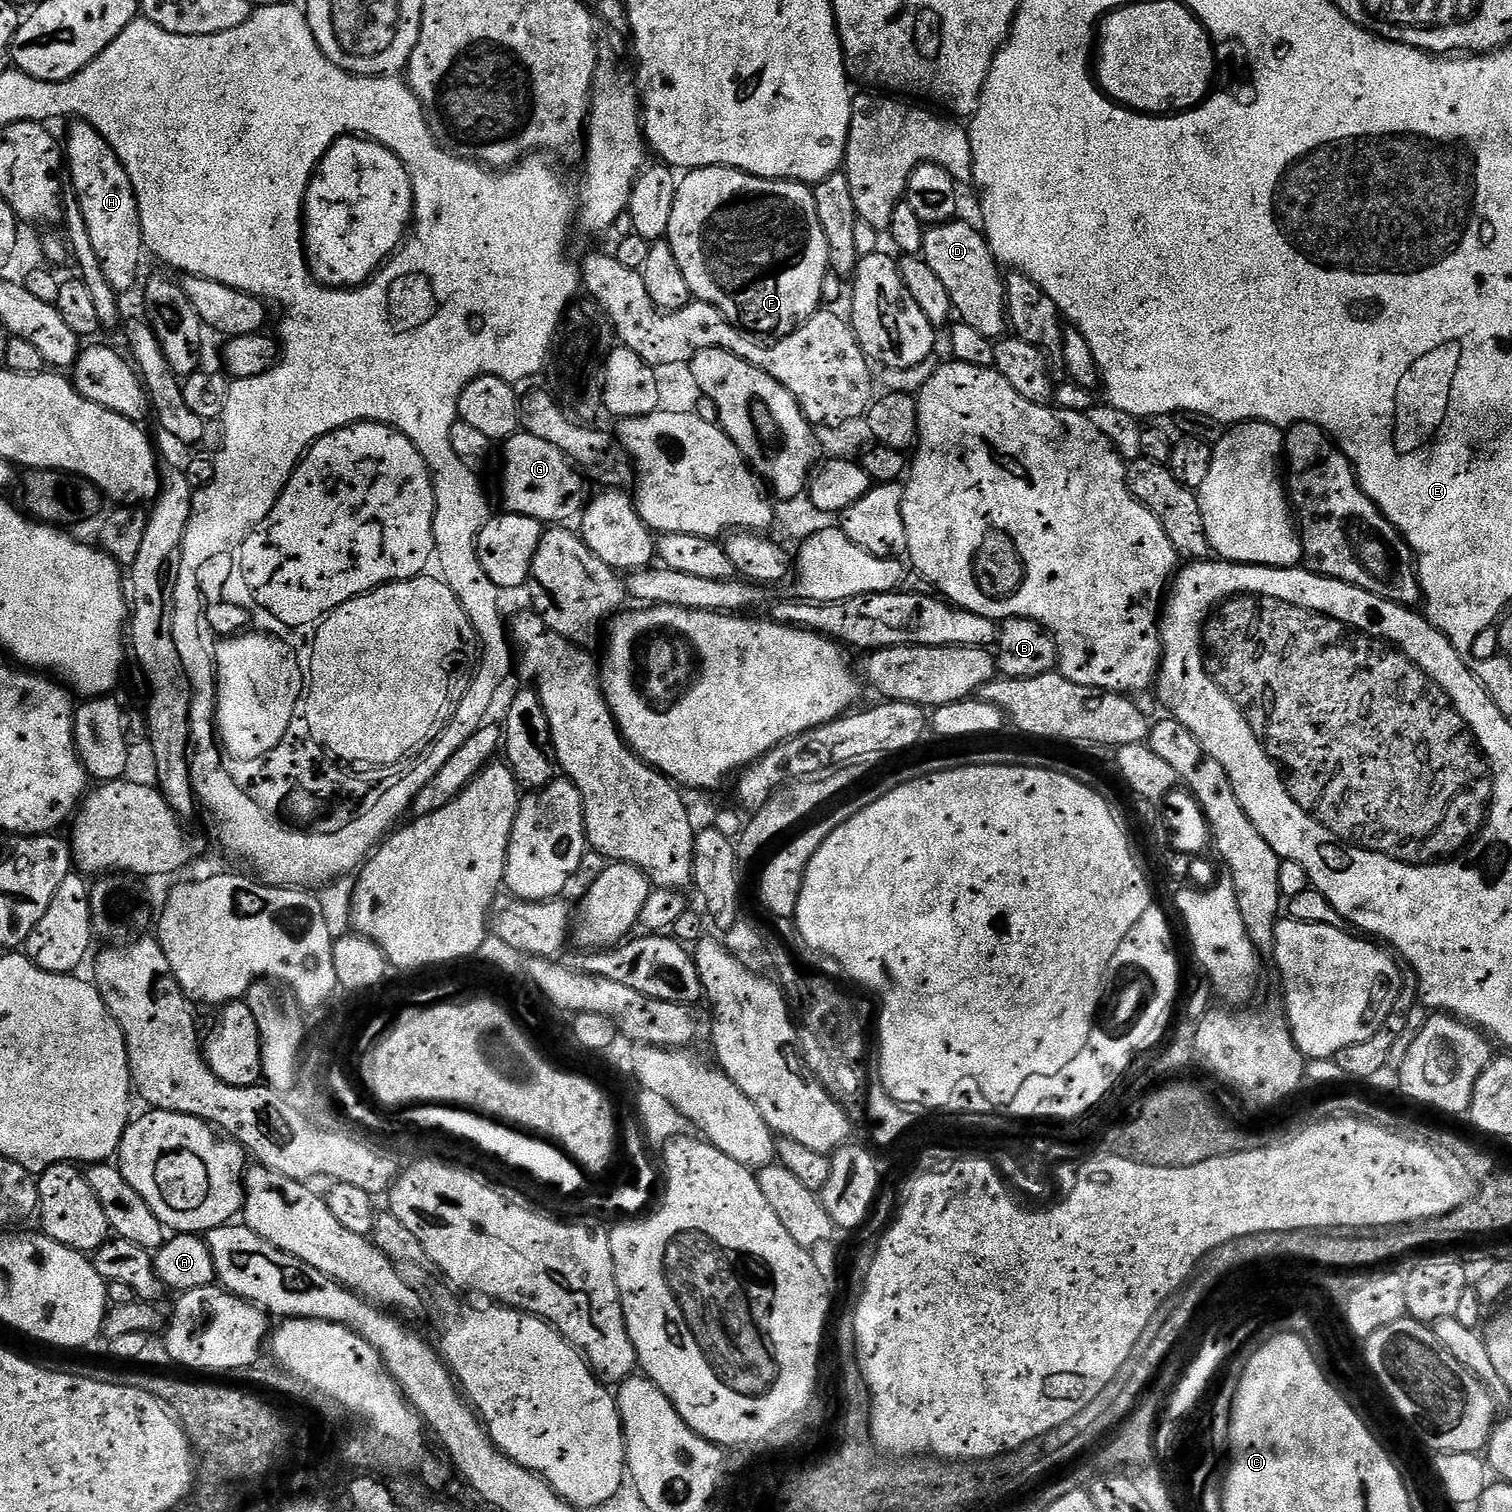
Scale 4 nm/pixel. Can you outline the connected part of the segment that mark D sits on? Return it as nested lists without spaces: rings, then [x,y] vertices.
[[[957,218],[947,224],[929,227],[925,231],[922,253],[924,261],[930,266],[930,270],[934,270],[934,274],[938,274],[942,286],[946,286],[946,294],[950,294],[955,315],[963,323],[974,326],[974,330],[978,330],[978,334],[983,336],[1003,337],[1006,332],[1006,301],[1004,299],[1004,280],[1002,272],[1001,276],[999,272],[1001,269],[998,267],[996,257],[988,249],[988,242],[983,231],[979,227],[971,228],[970,225],[963,224],[962,220]]]

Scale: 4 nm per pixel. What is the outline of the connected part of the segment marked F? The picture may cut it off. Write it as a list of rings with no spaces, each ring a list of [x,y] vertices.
[[[693,168],[685,176],[688,177],[685,180],[681,179],[676,185],[677,194],[666,239],[674,250],[674,258],[678,258],[678,267],[682,269],[682,274],[686,277],[686,286],[690,286],[693,297],[714,306],[729,322],[760,338],[786,336],[809,320],[821,307],[822,282],[830,275],[826,234],[822,234],[822,222],[818,222],[818,210],[812,197],[813,189],[806,184],[796,184],[793,180],[758,178],[741,172],[738,168]]]

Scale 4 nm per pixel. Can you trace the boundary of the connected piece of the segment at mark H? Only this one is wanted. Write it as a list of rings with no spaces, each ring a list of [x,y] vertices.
[[[77,119],[68,128],[66,140],[66,176],[72,179],[71,191],[76,193],[90,230],[90,242],[100,263],[106,282],[117,294],[125,294],[136,284],[140,272],[140,252],[145,251],[138,202],[134,186],[112,147],[85,120]]]

